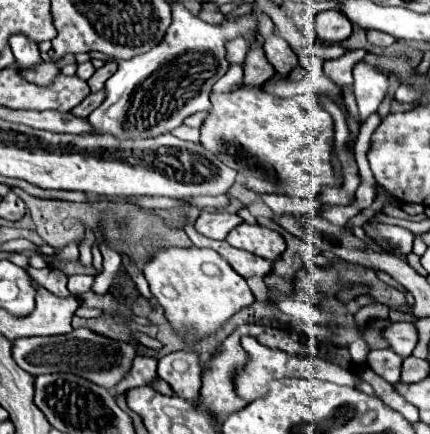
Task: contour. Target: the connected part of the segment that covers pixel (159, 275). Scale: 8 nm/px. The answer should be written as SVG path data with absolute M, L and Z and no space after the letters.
M164 249L144 265L144 277L152 295L162 305L172 331L186 341L198 343L200 339L218 333L232 315L254 303L246 279L234 273L230 263L212 249Z

